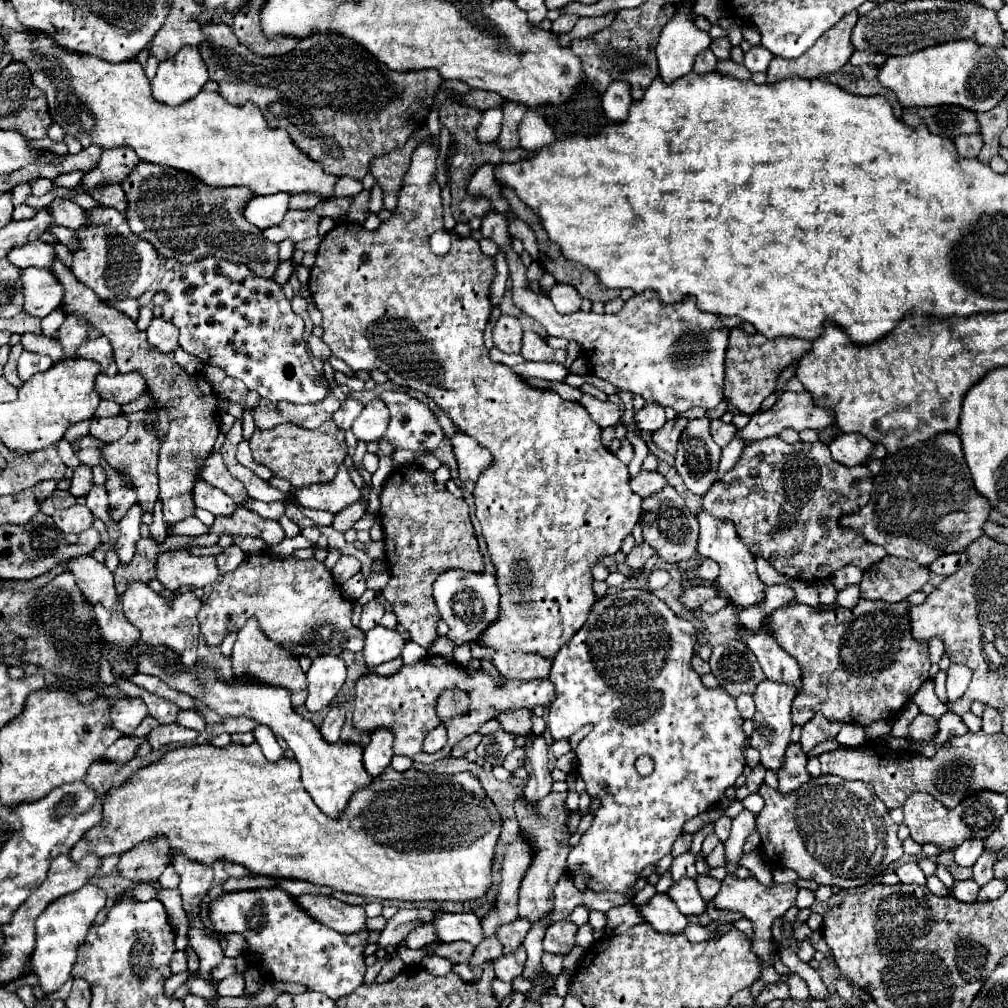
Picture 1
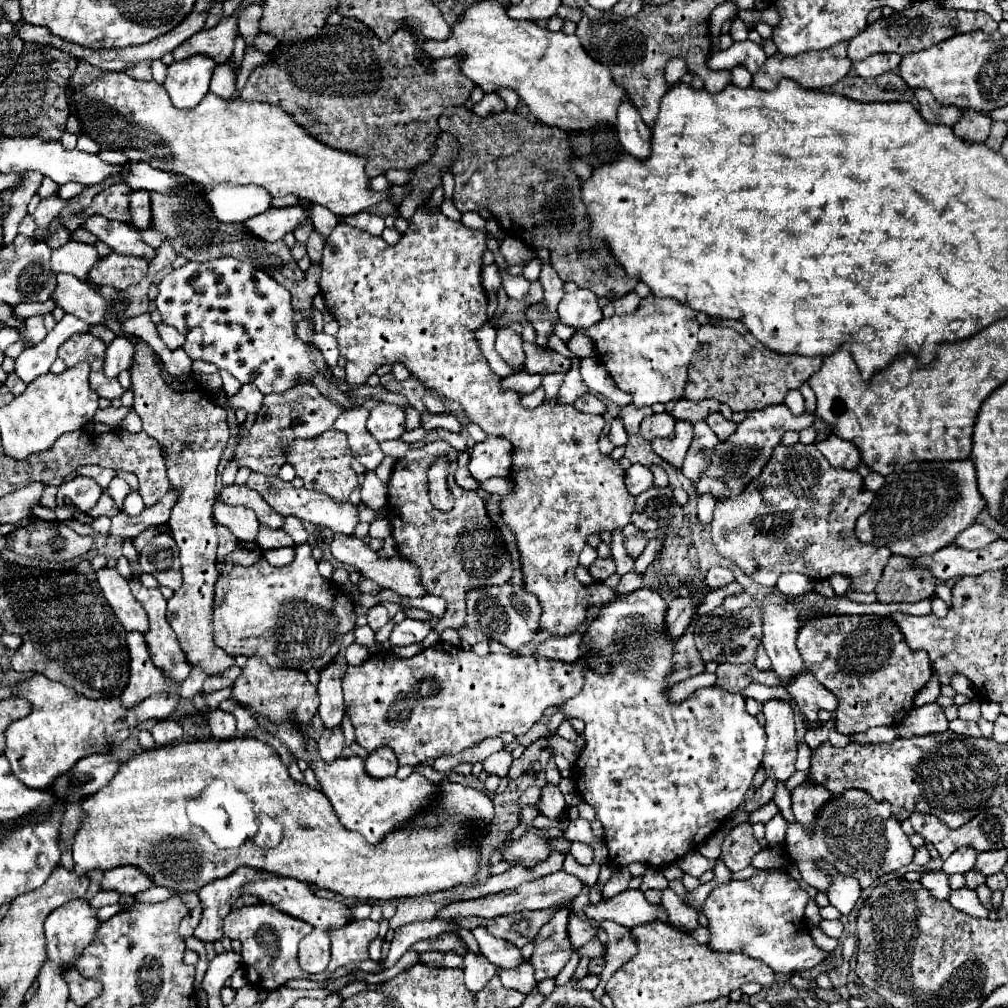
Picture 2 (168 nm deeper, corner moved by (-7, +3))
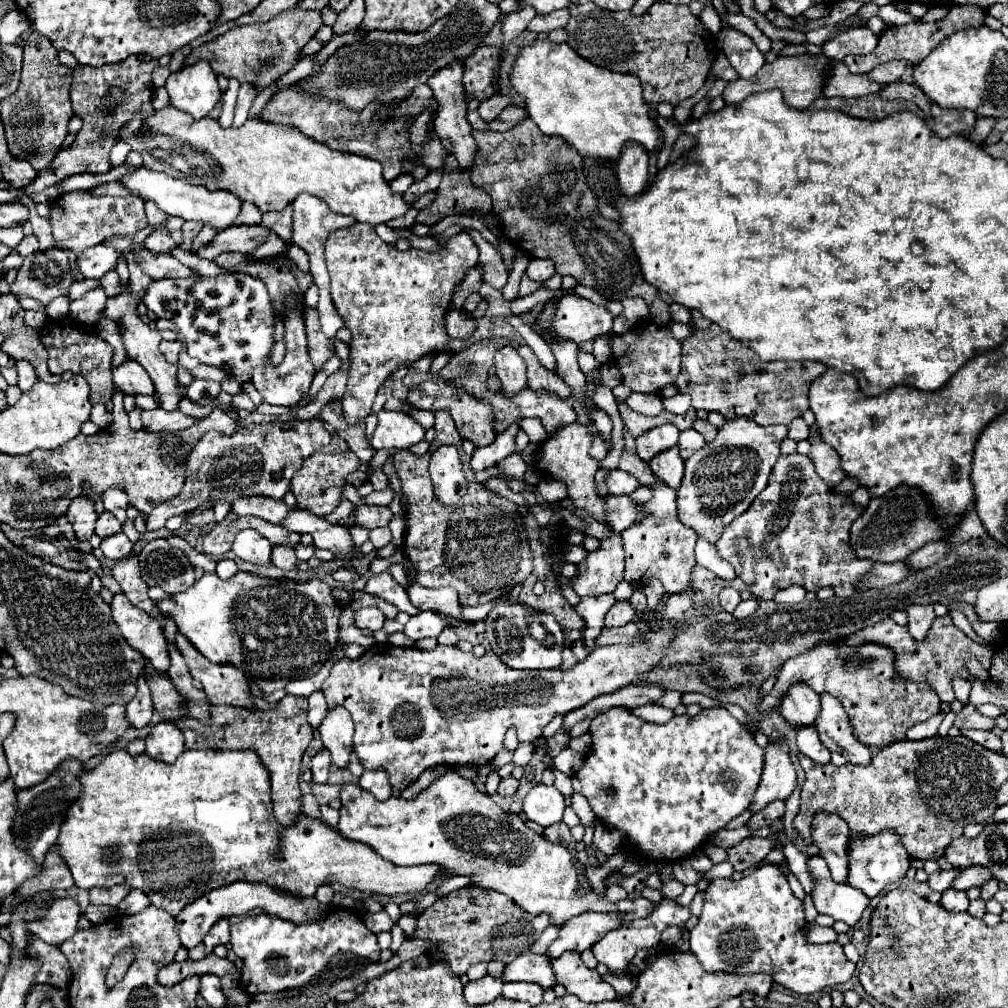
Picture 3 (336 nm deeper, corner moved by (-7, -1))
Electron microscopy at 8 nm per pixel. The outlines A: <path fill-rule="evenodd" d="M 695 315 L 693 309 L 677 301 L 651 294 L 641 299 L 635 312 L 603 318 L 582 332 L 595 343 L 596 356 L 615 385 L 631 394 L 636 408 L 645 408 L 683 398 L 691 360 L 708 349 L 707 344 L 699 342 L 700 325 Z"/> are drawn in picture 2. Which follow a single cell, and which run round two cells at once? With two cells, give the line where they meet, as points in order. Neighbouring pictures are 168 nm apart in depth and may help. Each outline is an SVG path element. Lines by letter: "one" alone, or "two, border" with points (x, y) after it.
A: one

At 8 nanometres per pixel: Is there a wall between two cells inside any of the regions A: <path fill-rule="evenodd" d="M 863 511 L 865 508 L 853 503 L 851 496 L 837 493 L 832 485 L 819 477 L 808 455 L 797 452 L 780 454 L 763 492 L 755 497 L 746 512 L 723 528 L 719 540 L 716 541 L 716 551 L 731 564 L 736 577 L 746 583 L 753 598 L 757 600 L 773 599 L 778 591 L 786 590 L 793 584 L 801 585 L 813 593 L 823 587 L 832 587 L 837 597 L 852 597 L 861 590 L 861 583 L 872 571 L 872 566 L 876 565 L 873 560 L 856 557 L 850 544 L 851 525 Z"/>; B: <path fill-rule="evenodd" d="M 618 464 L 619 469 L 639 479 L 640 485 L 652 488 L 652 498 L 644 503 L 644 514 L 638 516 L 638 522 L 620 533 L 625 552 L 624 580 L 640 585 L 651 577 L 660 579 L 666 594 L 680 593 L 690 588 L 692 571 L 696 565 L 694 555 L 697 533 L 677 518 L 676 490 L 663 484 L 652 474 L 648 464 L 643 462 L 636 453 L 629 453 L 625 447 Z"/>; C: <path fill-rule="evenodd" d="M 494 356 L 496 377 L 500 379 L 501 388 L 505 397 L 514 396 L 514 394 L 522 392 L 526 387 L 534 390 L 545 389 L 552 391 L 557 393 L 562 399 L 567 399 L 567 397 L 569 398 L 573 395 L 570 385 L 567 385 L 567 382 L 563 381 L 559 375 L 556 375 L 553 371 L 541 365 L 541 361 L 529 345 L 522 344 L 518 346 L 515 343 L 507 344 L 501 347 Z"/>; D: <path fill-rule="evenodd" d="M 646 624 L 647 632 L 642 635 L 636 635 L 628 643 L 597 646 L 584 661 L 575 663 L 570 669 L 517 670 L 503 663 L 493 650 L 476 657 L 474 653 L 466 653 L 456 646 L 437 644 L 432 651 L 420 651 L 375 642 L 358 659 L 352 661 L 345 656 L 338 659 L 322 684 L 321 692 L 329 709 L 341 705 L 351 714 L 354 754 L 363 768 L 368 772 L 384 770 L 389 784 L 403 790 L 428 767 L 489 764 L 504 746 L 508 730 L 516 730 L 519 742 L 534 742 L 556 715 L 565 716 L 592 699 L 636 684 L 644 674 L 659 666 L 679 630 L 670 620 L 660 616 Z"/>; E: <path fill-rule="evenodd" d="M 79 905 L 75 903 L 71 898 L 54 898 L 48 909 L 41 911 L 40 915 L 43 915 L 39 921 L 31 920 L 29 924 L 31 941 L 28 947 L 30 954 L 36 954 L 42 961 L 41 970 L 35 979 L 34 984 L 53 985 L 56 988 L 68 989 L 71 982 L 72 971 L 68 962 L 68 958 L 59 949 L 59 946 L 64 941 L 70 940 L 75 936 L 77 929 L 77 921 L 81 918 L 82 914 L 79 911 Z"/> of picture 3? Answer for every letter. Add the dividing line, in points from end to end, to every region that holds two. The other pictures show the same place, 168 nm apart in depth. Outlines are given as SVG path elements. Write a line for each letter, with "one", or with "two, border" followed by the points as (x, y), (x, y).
A: one
B: one
C: two, border (517, 345), (517, 352), (525, 366), (525, 379), (528, 386)
D: one
E: two, border (31, 935), (33, 933), (48, 944), (58, 946)

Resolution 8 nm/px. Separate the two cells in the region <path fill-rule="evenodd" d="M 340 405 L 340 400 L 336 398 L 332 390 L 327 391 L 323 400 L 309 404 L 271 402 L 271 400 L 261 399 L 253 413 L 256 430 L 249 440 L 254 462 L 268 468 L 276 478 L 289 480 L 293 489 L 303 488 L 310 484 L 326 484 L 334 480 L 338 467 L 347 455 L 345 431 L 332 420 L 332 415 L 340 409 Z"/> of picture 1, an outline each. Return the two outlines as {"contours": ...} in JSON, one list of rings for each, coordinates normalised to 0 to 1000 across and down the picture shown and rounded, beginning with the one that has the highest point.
{"contours":[[[[326,387],[320,397],[307,401],[269,399],[269,397],[259,396],[253,404],[251,413],[254,424],[259,426],[288,420],[312,427],[328,417],[331,409],[337,406],[337,402],[337,397],[333,395],[329,387]]],[[[329,416],[312,427],[288,420],[271,423],[268,426],[256,424],[253,426],[247,437],[252,458],[266,464],[274,474],[287,476],[291,485],[308,480],[323,480],[331,476],[335,463],[344,451],[342,428]]]]}

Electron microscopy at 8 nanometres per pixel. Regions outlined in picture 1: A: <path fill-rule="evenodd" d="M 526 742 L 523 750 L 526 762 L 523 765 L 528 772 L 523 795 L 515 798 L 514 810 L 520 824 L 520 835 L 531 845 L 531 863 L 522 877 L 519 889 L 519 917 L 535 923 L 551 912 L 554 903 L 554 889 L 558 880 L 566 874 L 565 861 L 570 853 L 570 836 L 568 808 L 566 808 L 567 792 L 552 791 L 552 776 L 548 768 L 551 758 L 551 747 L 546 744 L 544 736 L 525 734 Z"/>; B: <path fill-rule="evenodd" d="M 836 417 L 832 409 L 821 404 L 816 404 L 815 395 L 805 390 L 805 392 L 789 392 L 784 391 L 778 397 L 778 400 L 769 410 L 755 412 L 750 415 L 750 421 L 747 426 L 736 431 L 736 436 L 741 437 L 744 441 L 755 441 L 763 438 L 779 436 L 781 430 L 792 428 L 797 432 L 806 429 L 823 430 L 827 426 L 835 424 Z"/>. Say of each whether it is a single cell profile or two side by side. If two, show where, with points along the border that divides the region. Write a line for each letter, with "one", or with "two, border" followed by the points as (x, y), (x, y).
A: two, border (551, 791), (537, 800), (529, 800), (522, 796)
B: one

